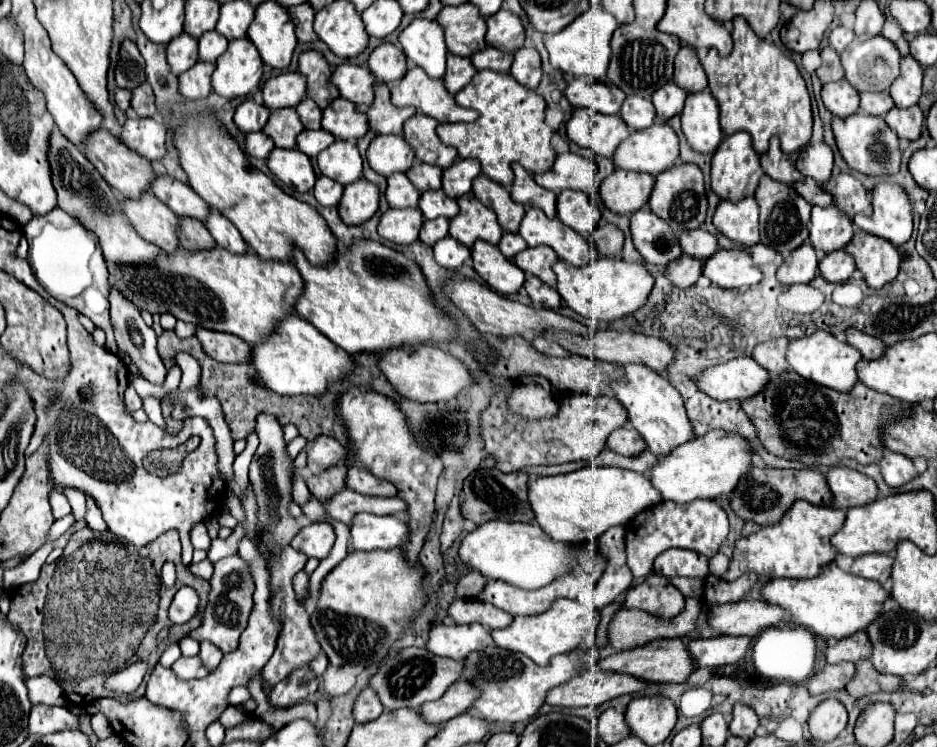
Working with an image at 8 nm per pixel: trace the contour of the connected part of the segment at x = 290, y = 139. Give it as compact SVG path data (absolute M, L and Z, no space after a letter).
M295 108L273 110L269 122L265 124L263 132L271 136L277 148L295 148L295 138L303 130L303 124L295 112Z

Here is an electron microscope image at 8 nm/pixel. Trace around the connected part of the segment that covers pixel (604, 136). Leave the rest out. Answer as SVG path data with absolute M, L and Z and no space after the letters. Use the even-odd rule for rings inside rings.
M591 108L573 110L567 120L567 138L583 148L591 148L599 156L611 158L621 140L627 138L629 128L619 115L595 113Z

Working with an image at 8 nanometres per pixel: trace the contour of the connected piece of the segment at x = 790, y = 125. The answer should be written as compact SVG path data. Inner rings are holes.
M733 18L733 52L727 58L719 58L715 50L709 50L701 60L707 76L709 90L721 108L721 130L735 134L745 130L753 138L757 154L767 152L769 138L777 136L785 154L805 148L811 140L811 100L795 62L785 56L781 48L767 42L749 28L745 18Z

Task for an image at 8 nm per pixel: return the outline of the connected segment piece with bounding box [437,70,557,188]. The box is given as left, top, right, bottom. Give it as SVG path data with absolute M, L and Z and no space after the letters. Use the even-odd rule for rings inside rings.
M481 70L471 78L467 88L455 96L455 102L463 108L477 110L479 118L471 124L439 124L437 134L441 142L457 148L461 158L477 158L483 174L493 182L505 188L511 186L511 162L519 162L533 174L547 172L555 162L557 154L551 148L553 130L543 122L547 104L539 94L521 86L513 76Z

